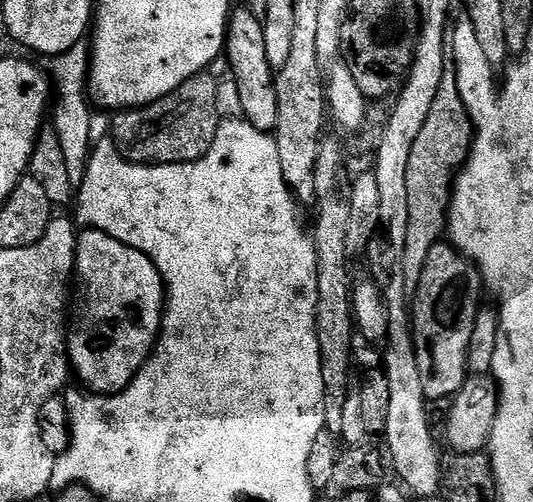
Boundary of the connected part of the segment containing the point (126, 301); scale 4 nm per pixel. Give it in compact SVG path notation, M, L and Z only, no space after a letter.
M84 229L76 240L74 279L80 282L80 316L76 332L67 336L68 358L89 392L115 393L123 390L148 362L162 331L162 312L166 307L166 284L150 256L128 247L101 231Z

